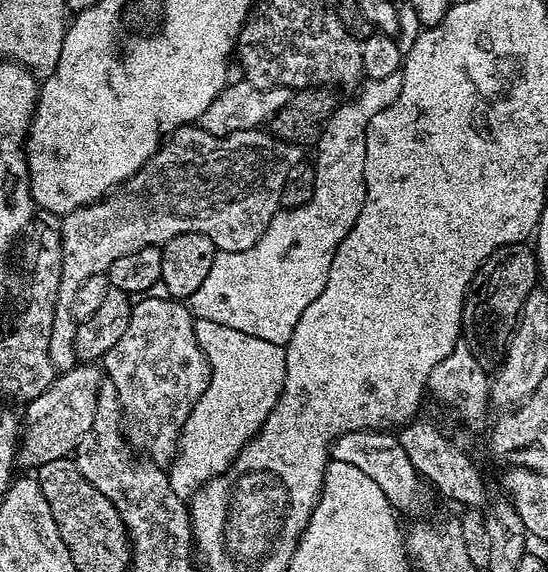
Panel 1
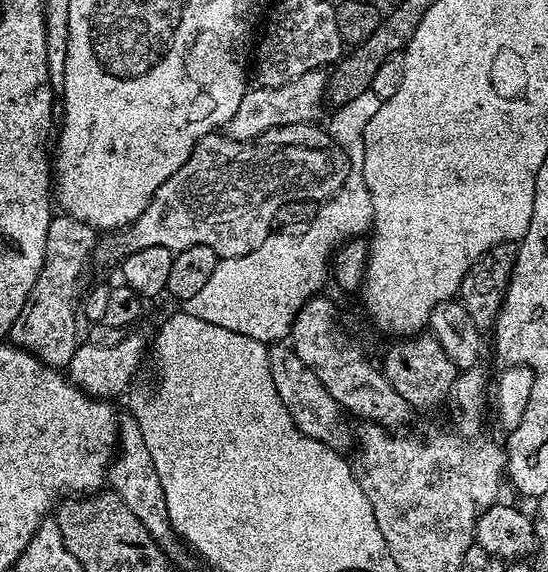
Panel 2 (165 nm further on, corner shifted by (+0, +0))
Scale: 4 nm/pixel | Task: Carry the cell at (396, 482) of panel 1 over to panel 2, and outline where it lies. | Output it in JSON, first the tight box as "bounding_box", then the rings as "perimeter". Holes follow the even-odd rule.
{"bounding_box":[268,342,354,450],"perimeter":[[[277,342],[271,345],[268,357],[274,378],[274,390],[278,390],[278,398],[282,398],[282,406],[286,406],[298,430],[302,430],[302,434],[337,450],[345,450],[344,448],[350,447],[351,444],[353,447],[354,432],[353,429],[352,432],[348,429],[349,417],[340,404],[334,402],[334,398],[330,398],[330,390],[326,390],[326,386],[318,382],[318,374],[314,374],[314,370],[310,370],[306,362],[298,358],[291,343]]]}

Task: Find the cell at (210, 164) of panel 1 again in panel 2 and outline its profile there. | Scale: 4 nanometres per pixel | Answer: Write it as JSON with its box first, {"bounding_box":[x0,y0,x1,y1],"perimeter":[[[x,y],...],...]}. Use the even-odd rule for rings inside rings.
{"bounding_box":[98,122,350,260],"perimeter":[[[312,122],[291,124],[275,128],[256,140],[231,140],[226,134],[203,136],[194,150],[162,186],[150,198],[146,210],[127,228],[113,231],[99,241],[98,256],[108,260],[111,256],[123,257],[134,250],[146,250],[146,246],[166,246],[178,253],[190,246],[210,246],[218,258],[234,258],[258,250],[264,239],[273,231],[272,219],[287,200],[332,199],[333,194],[346,182],[350,167],[348,155],[328,135],[323,127],[315,128]]]}

